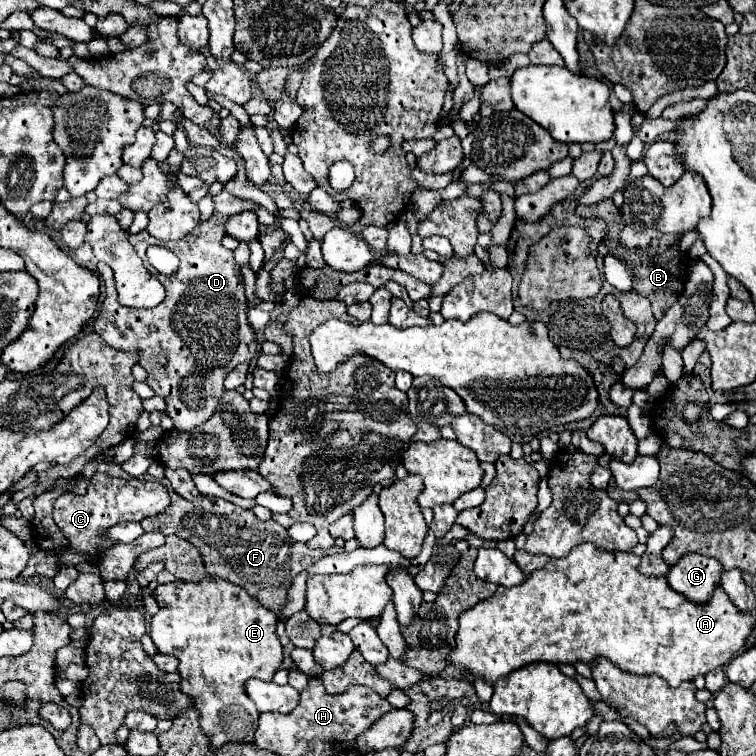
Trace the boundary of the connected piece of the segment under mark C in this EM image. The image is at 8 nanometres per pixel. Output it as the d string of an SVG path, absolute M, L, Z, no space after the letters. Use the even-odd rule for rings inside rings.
M94 474L86 494L66 492L54 502L54 522L68 538L70 548L88 556L88 562L98 564L98 556L112 548L116 542L106 540L104 534L122 522L140 522L142 518L160 514L170 504L168 490L160 482L140 478L114 478L108 474Z

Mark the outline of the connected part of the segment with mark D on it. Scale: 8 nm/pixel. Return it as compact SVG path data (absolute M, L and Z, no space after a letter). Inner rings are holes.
M223 189L220 194L216 194L214 198L214 216L208 222L200 222L194 232L190 232L186 238L178 240L178 242L164 242L164 240L156 240L152 238L146 230L140 232L138 236L130 236L130 244L134 246L134 250L138 252L138 256L142 260L146 260L146 248L156 244L156 246L164 246L168 250L172 250L178 258L180 258L180 270L174 276L164 276L158 274L150 264L146 264L146 268L158 276L158 280L164 284L166 288L166 298L148 310L132 310L126 308L122 304L118 304L118 294L116 294L116 286L114 286L114 272L106 266L106 264L98 264L98 274L104 282L104 300L100 306L98 316L94 318L94 330L106 340L106 344L124 350L124 352L134 352L138 350L140 354L140 366L146 368L148 372L148 386L156 392L156 396L164 398L166 402L166 414L172 418L174 422L174 430L182 430L182 432L190 432L196 426L202 426L216 410L220 396L224 394L224 378L228 376L228 372L232 368L236 368L238 364L246 364L252 360L252 356L258 352L258 336L256 332L250 328L248 320L246 320L246 296L244 296L244 280L242 280L242 272L240 272L240 264L234 260L234 254L230 250L226 250L220 240L222 236L226 236L224 232L224 222L228 216L238 214L242 210L254 208L254 204L250 200L240 200L236 196L232 196L228 191Z

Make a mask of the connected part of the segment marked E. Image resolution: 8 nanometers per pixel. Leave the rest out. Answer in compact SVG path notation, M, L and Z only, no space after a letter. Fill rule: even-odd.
M214 576L200 582L176 580L158 586L154 590L154 598L158 602L158 614L150 622L150 638L162 654L172 654L180 660L180 688L194 700L194 706L200 710L200 726L204 734L210 736L212 748L244 740L246 734L256 732L258 710L254 708L254 702L246 696L244 684L250 678L270 682L274 672L278 670L282 662L282 644L276 636L278 616L256 602L256 598L250 598L244 588L228 584L226 580Z

